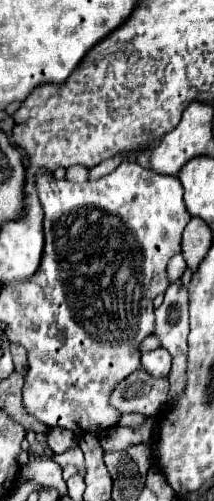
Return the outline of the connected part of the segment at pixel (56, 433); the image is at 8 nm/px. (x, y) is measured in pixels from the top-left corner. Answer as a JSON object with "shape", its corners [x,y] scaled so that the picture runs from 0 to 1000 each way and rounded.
{"shape":[[[248,852],[248,856],[210,868],[210,876],[220,876],[220,888],[229,888],[229,896],[238,896],[248,904],[304,904],[313,896],[332,896],[332,892],[360,888],[350,868],[332,868],[322,856],[285,856],[285,852]]]}

